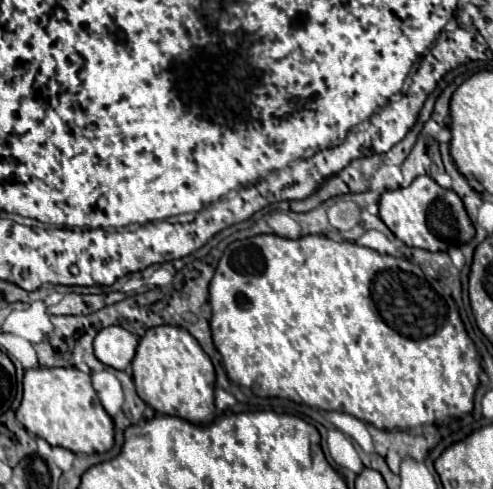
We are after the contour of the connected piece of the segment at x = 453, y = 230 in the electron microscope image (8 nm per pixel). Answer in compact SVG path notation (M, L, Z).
M416 177L408 187L386 191L380 197L380 219L408 247L430 253L448 251L452 245L466 245L474 239L476 229L464 211L464 203L452 189L442 189L432 177Z

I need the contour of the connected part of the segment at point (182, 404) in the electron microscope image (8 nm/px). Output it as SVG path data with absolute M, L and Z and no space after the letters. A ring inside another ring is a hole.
M172 325L148 329L140 339L132 369L140 399L154 411L188 419L188 423L210 423L214 419L214 367L198 341L186 329Z

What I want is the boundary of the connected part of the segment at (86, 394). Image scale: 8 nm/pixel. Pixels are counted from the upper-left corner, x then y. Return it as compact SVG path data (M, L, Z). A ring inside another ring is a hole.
M30 369L24 373L24 397L16 411L26 431L44 439L52 447L64 447L72 453L106 453L114 447L114 423L104 411L90 375L70 369Z

